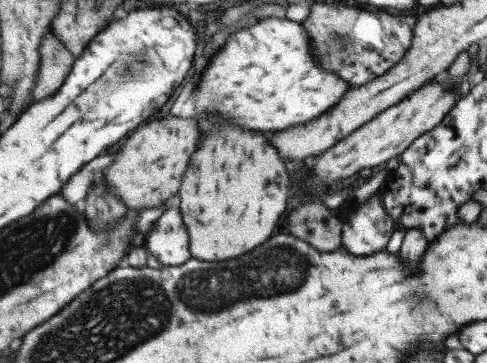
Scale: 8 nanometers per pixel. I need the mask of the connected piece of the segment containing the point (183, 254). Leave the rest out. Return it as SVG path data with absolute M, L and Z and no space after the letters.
M174 201L152 224L141 244L163 266L177 266L190 260L188 236L181 224L181 213Z

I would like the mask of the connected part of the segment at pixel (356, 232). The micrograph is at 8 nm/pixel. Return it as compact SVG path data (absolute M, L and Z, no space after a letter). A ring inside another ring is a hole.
M379 193L371 194L360 205L346 204L336 213L341 223L343 249L355 256L369 256L384 250L394 220L384 211Z

